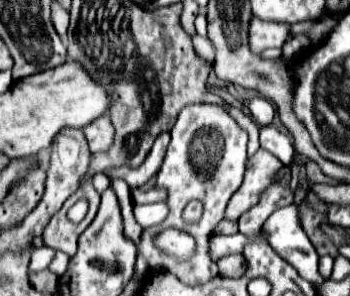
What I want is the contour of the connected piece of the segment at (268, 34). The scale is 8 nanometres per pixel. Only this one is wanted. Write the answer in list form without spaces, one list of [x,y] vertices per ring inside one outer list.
[[[256,16],[250,22],[250,50],[254,54],[260,54],[266,48],[282,48],[288,36],[290,36],[290,24],[264,22]]]

